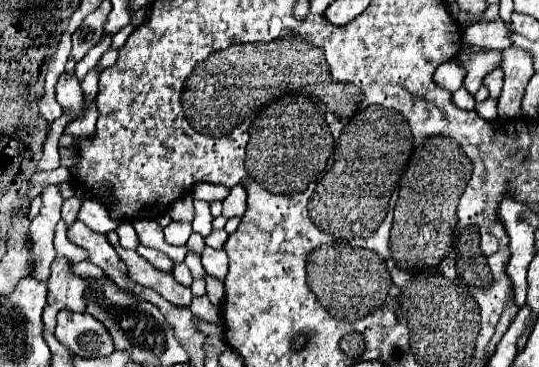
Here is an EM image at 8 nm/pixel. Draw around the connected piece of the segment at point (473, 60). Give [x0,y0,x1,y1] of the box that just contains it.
[457,49,501,95]

